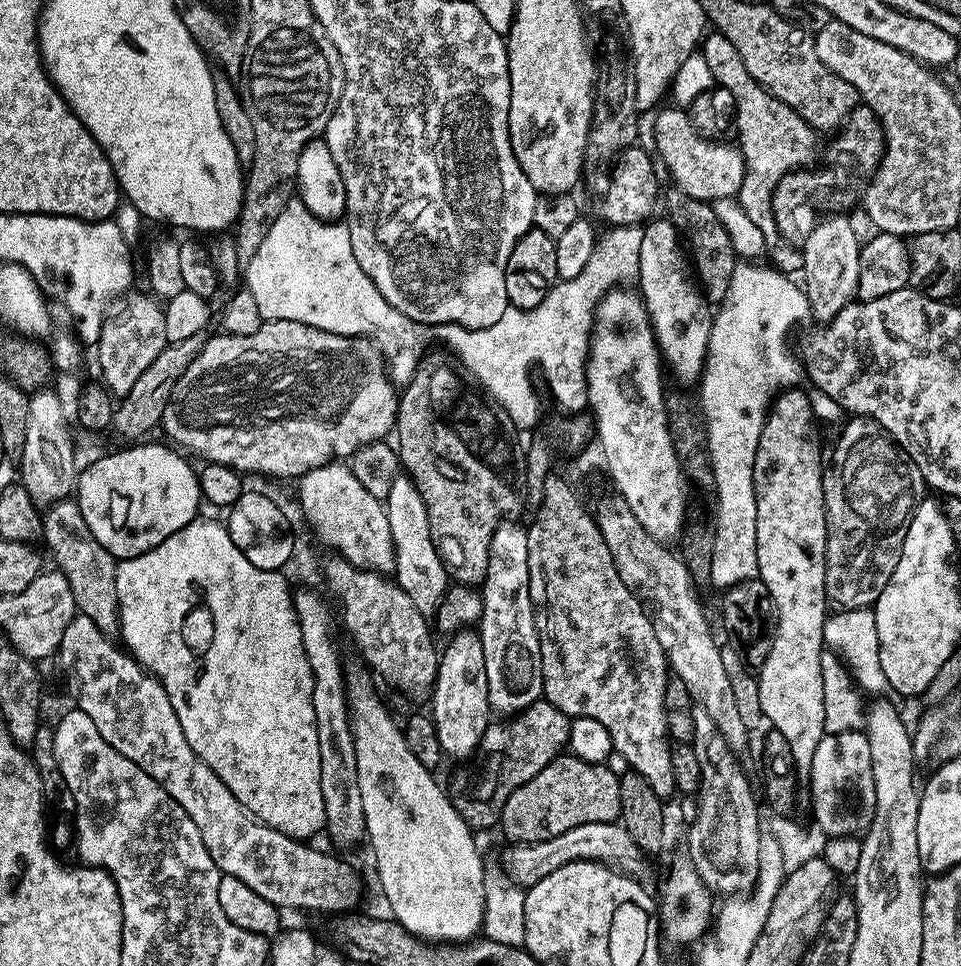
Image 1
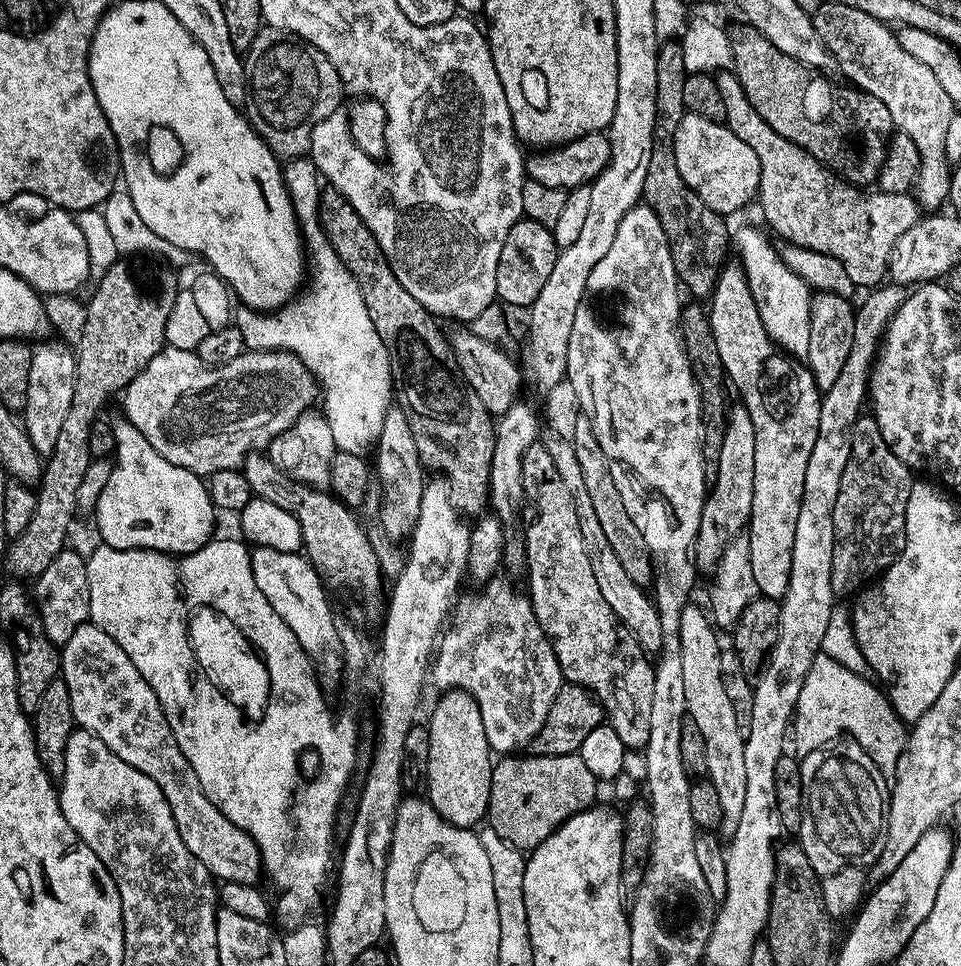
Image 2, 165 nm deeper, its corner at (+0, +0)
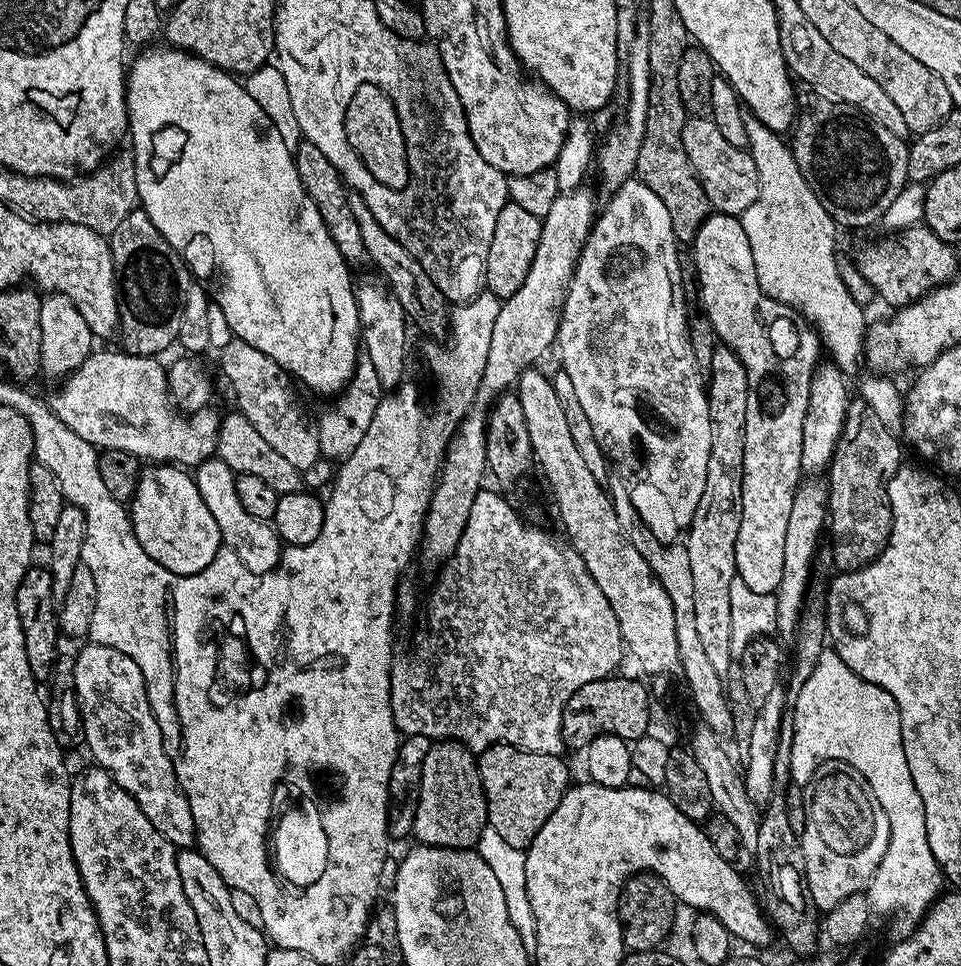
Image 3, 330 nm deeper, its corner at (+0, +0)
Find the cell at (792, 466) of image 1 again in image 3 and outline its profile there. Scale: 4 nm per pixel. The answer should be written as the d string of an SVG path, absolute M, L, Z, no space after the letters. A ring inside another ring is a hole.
M725 212L709 214L701 228L697 230L691 252L696 259L696 269L700 275L700 303L704 306L704 313L710 318L712 328L716 332L717 341L723 347L734 350L748 371L748 401L746 402L746 434L744 435L744 469L742 470L742 522L738 526L737 542L734 546L734 558L736 559L736 575L754 594L773 595L782 582L782 557L786 550L786 526L790 522L790 506L794 506L796 489L802 484L802 418L808 413L808 399L810 398L810 382L812 374L821 363L822 345L815 328L803 318L797 318L798 314L792 308L787 308L782 302L770 298L762 290L762 286L756 277L754 270L754 254L750 250L750 242L746 238L746 230L742 230L739 219L728 216Z

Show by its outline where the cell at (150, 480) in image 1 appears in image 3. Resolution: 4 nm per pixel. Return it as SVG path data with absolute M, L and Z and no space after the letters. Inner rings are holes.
M156 462L141 471L136 492L130 501L130 519L134 534L145 554L154 558L158 566L166 566L166 570L179 576L206 570L206 566L214 562L222 547L218 522L214 522L214 514L210 514L206 502L202 502L202 494L198 494L193 473L171 462Z

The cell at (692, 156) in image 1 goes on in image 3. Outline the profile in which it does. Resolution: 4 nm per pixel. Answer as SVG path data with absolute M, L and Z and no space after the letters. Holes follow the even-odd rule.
M707 116L688 118L682 127L681 136L690 166L696 172L702 190L716 212L725 212L728 216L739 218L750 206L754 206L760 193L758 166L754 166L754 158L747 147L739 148L726 142L718 126Z

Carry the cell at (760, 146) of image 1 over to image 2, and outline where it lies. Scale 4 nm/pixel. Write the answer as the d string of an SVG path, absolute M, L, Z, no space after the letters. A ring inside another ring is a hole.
M721 71L716 76L716 85L722 90L722 102L726 102L723 123L758 154L758 205L769 224L767 227L773 233L776 231L785 244L820 251L840 260L857 289L875 289L888 276L888 263L898 238L922 219L922 209L915 195L872 192L849 184L818 162L818 158L802 150L802 146L790 142L790 138L782 138L778 130L767 124L758 110L750 106L750 98L746 98L735 71Z

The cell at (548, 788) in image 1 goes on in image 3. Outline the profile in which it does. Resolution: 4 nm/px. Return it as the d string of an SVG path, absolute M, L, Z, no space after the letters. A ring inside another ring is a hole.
M491 744L478 756L480 781L484 787L484 797L488 807L487 825L498 830L503 841L511 846L526 850L534 842L538 830L542 830L544 823L554 814L558 802L568 793L568 768L564 765L564 756L551 756L545 752L522 752L512 744Z

